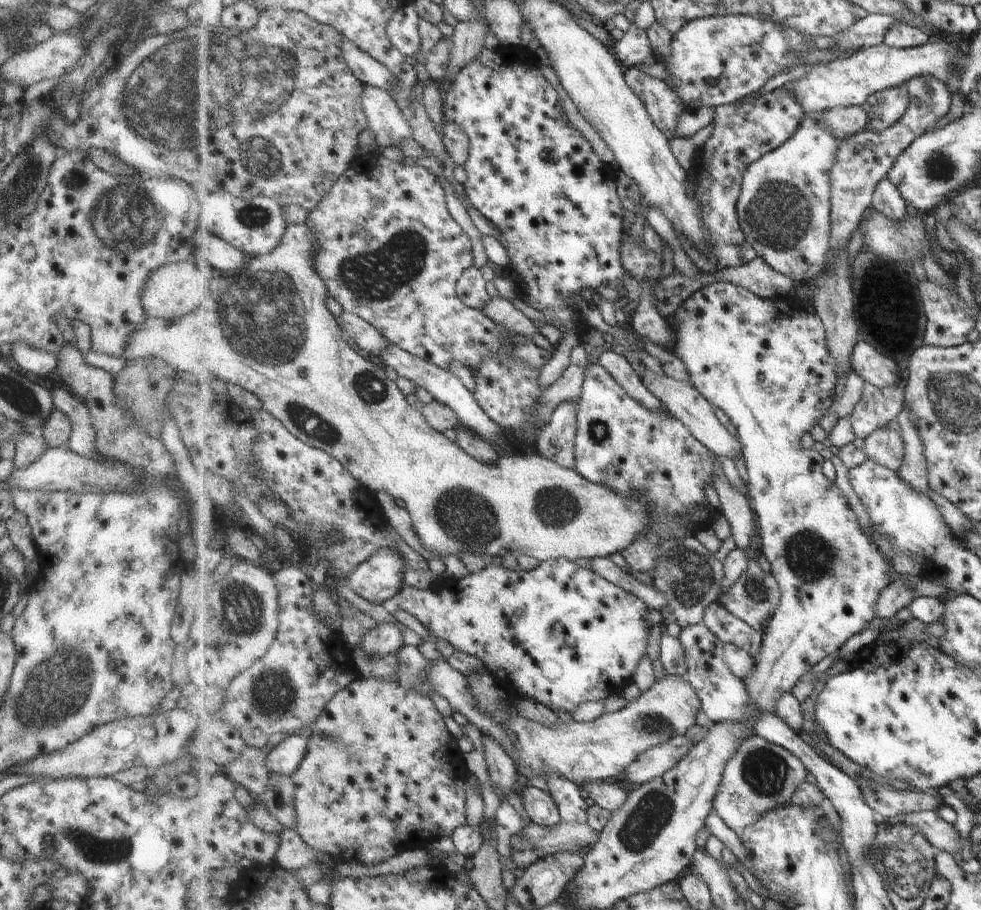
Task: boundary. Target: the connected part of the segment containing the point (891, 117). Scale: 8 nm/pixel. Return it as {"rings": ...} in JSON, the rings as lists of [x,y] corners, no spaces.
{"rings":[[[906,84],[873,94],[862,107],[868,113],[869,130],[885,132],[897,125],[909,109]]]}

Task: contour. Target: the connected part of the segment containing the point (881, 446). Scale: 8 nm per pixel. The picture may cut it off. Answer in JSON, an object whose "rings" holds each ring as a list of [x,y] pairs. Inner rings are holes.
{"rings":[[[878,429],[864,439],[862,450],[868,459],[886,468],[899,471],[905,464],[906,445],[902,434],[896,429]]]}

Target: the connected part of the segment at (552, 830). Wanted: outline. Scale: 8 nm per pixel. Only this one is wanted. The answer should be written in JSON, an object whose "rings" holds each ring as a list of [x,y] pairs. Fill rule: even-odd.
{"rings":[[[564,821],[554,827],[531,822],[521,834],[534,847],[543,848],[550,855],[568,851],[589,854],[600,838],[600,833],[588,823],[573,825]]]}

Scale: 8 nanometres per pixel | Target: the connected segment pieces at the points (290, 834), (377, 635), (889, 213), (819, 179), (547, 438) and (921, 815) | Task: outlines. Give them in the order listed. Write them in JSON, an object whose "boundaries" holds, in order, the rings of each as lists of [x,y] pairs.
{"boundaries":[[[[285,827],[279,836],[281,839],[280,850],[276,862],[283,869],[296,871],[312,865],[320,866],[320,863],[317,862],[318,851],[309,847],[295,829]]],[[[381,622],[377,628],[372,632],[366,632],[362,641],[360,642],[361,648],[371,654],[371,656],[387,656],[387,654],[393,654],[393,652],[400,651],[403,645],[403,624],[393,626],[387,622]]],[[[889,178],[884,179],[875,190],[872,207],[884,213],[890,220],[902,222],[906,220],[907,202],[901,196],[900,190]]],[[[815,112],[811,116],[807,116],[803,120],[799,130],[793,139],[789,140],[786,144],[783,144],[780,148],[777,148],[774,152],[769,152],[765,154],[763,158],[757,160],[745,173],[744,184],[742,187],[742,192],[740,199],[738,200],[738,216],[740,217],[740,226],[747,238],[749,244],[752,248],[756,250],[758,257],[768,266],[771,266],[776,272],[786,275],[789,279],[792,279],[797,284],[807,283],[810,279],[815,279],[816,277],[822,276],[826,264],[828,261],[828,255],[832,250],[831,239],[832,239],[832,181],[831,172],[833,169],[833,164],[836,164],[837,159],[837,148],[840,148],[839,138],[833,136],[829,132],[829,128],[825,126],[823,122],[823,114],[821,112]]],[[[577,401],[563,402],[542,428],[536,440],[535,451],[561,468],[577,472],[574,447],[578,422]]],[[[935,811],[910,813],[899,817],[902,822],[917,828],[938,851],[955,854],[963,848],[963,838],[955,824],[945,822]]]]}

